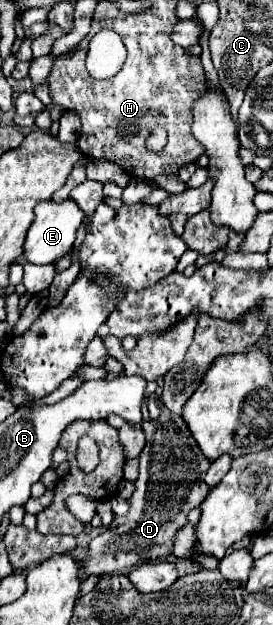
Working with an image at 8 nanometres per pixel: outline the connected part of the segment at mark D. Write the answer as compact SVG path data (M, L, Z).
M163 406L157 420L143 420L141 426L147 442L139 456L141 470L135 480L135 492L129 500L129 512L125 516L115 516L111 528L91 540L91 560L87 558L83 562L81 578L87 578L89 574L117 574L123 568L159 562L171 556L175 534L189 524L189 510L199 508L209 492L203 478L211 466L211 460L201 454L189 426L181 416L171 416Z

